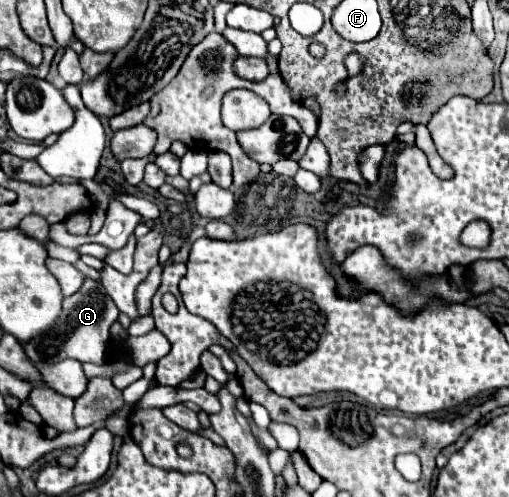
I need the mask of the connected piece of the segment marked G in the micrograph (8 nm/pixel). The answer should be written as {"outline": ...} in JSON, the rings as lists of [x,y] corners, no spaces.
{"outline":[[[86,278],[84,286],[64,298],[60,318],[56,320],[56,326],[52,330],[46,330],[44,334],[32,338],[32,342],[24,344],[24,352],[32,362],[60,362],[66,358],[74,358],[78,362],[92,362],[92,364],[104,364],[106,362],[106,346],[110,340],[110,326],[118,320],[120,310],[108,298],[108,292],[104,286],[96,280]]]}

